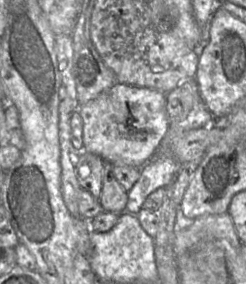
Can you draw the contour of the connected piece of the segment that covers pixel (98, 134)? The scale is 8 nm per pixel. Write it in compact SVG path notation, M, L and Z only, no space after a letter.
M117 82L97 98L81 105L77 112L83 124L83 151L100 156L109 165L143 166L159 148L170 124L165 93L121 82Z

